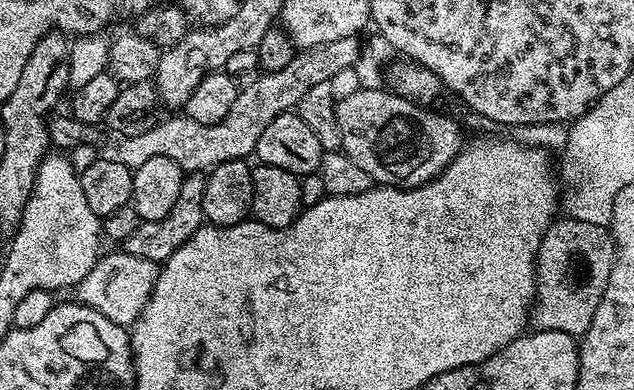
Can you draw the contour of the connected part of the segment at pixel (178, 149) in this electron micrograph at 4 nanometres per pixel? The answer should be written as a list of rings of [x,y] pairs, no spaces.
[[[309,51],[297,55],[301,57],[287,62],[282,69],[262,72],[255,83],[244,86],[238,92],[231,111],[227,111],[219,123],[195,123],[195,119],[184,115],[169,115],[166,121],[158,120],[139,135],[118,140],[116,160],[122,161],[128,169],[135,170],[143,167],[147,159],[163,155],[163,159],[175,159],[175,163],[179,163],[179,167],[190,174],[208,171],[219,163],[240,161],[256,154],[257,140],[259,135],[263,135],[263,127],[267,127],[271,119],[296,110],[299,99],[307,95],[308,88],[315,87],[315,83],[323,80],[321,68],[325,61],[319,54]]]

